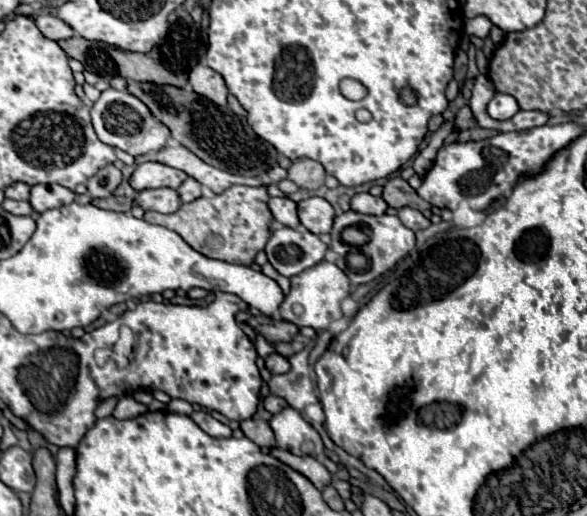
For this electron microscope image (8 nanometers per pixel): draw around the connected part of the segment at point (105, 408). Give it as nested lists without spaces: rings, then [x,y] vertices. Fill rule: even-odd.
[[[121,396],[111,397],[108,399],[103,400],[103,402],[99,403],[99,406],[96,409],[96,417],[98,419],[106,418],[112,415],[112,412],[118,403]]]

